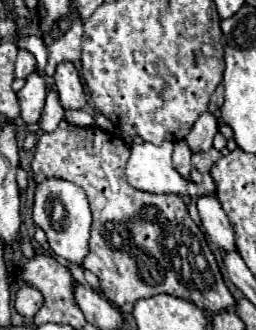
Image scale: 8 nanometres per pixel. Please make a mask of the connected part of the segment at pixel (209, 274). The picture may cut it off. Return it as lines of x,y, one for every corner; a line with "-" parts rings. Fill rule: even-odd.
62,120
54,132
38,136
32,158
34,180
70,180
86,192
90,202
90,250
82,266
98,276
102,294
122,312
132,312
136,300
162,292
190,300
198,308
214,314
234,308
236,298
226,288
206,236
190,220
184,200
172,194
150,194
132,188
124,176
128,156
130,148
120,136
108,134
96,126
80,128
-
142,254
152,262
138,262

